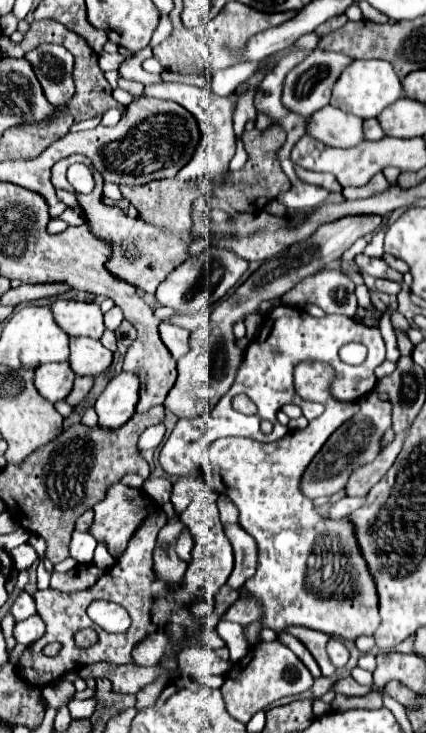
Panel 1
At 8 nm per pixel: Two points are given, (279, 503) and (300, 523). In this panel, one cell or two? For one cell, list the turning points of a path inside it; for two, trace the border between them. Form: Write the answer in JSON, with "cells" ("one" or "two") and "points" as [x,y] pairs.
{"cells":"one","points":[[281,521]]}

